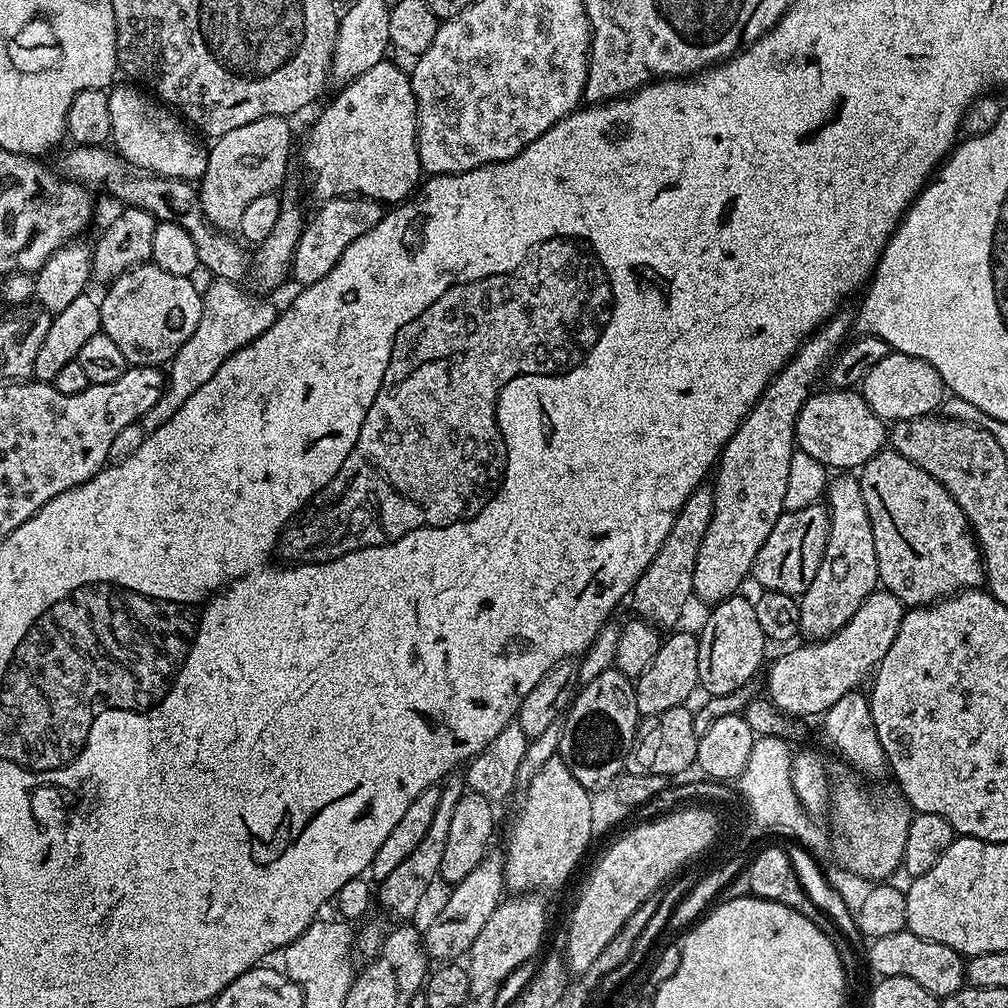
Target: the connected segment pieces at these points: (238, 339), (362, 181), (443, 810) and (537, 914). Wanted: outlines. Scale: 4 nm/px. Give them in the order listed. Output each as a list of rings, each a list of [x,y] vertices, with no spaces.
[[[212,278],[209,281],[208,289],[205,287],[202,292],[204,297],[202,318],[198,318],[194,334],[190,334],[190,338],[182,342],[178,354],[167,365],[166,387],[162,398],[158,398],[158,402],[154,402],[154,406],[150,406],[150,410],[146,410],[146,414],[142,417],[145,429],[151,430],[165,424],[178,410],[178,406],[182,406],[182,402],[186,402],[190,394],[194,394],[194,390],[206,386],[206,382],[214,378],[218,366],[222,366],[222,362],[226,362],[230,354],[242,350],[242,346],[266,334],[266,330],[274,326],[278,308],[268,301],[271,299],[253,294],[247,287],[240,288],[244,286],[235,280]]]
[[[385,58],[378,62],[378,66],[370,66],[366,74],[357,80],[347,81],[341,88],[344,89],[321,110],[304,144],[304,168],[308,171],[308,180],[317,201],[333,200],[335,196],[379,200],[385,206],[407,201],[422,180],[416,149],[416,99],[411,75]]]
[[[452,774],[443,781],[438,798],[438,810],[434,810],[434,818],[430,818],[430,830],[426,830],[426,838],[414,846],[412,853],[402,858],[402,863],[390,870],[390,874],[384,880],[379,881],[380,904],[392,916],[397,916],[397,921],[404,922],[407,916],[412,916],[420,908],[424,895],[432,888],[432,883],[437,883],[440,867],[442,866],[442,854],[446,851],[446,838],[450,835],[450,818],[454,818],[454,806],[463,798],[466,791],[465,777],[460,774]]]
[[[516,894],[509,900],[504,898],[494,910],[494,914],[486,921],[486,926],[474,938],[472,948],[466,954],[468,977],[470,978],[470,990],[472,996],[488,996],[511,972],[516,972],[536,951],[544,940],[544,904],[536,894]]]

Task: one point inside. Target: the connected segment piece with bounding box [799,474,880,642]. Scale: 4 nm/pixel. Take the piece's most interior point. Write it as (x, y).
(848, 574)

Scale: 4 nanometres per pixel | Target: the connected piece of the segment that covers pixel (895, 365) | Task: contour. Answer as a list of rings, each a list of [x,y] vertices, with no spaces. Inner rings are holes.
[[[889,351],[882,362],[865,374],[862,381],[862,395],[864,400],[878,414],[878,418],[885,422],[895,422],[906,418],[933,415],[943,405],[946,399],[946,389],[938,370],[930,366],[922,358],[914,358],[910,354]]]

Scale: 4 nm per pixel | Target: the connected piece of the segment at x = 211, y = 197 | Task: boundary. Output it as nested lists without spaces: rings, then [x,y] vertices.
[[[267,116],[215,137],[216,145],[207,149],[208,161],[198,181],[198,191],[202,210],[216,231],[235,233],[242,222],[242,213],[254,198],[279,193],[285,187],[288,154],[292,150],[292,128],[288,124],[291,123],[285,117]]]

